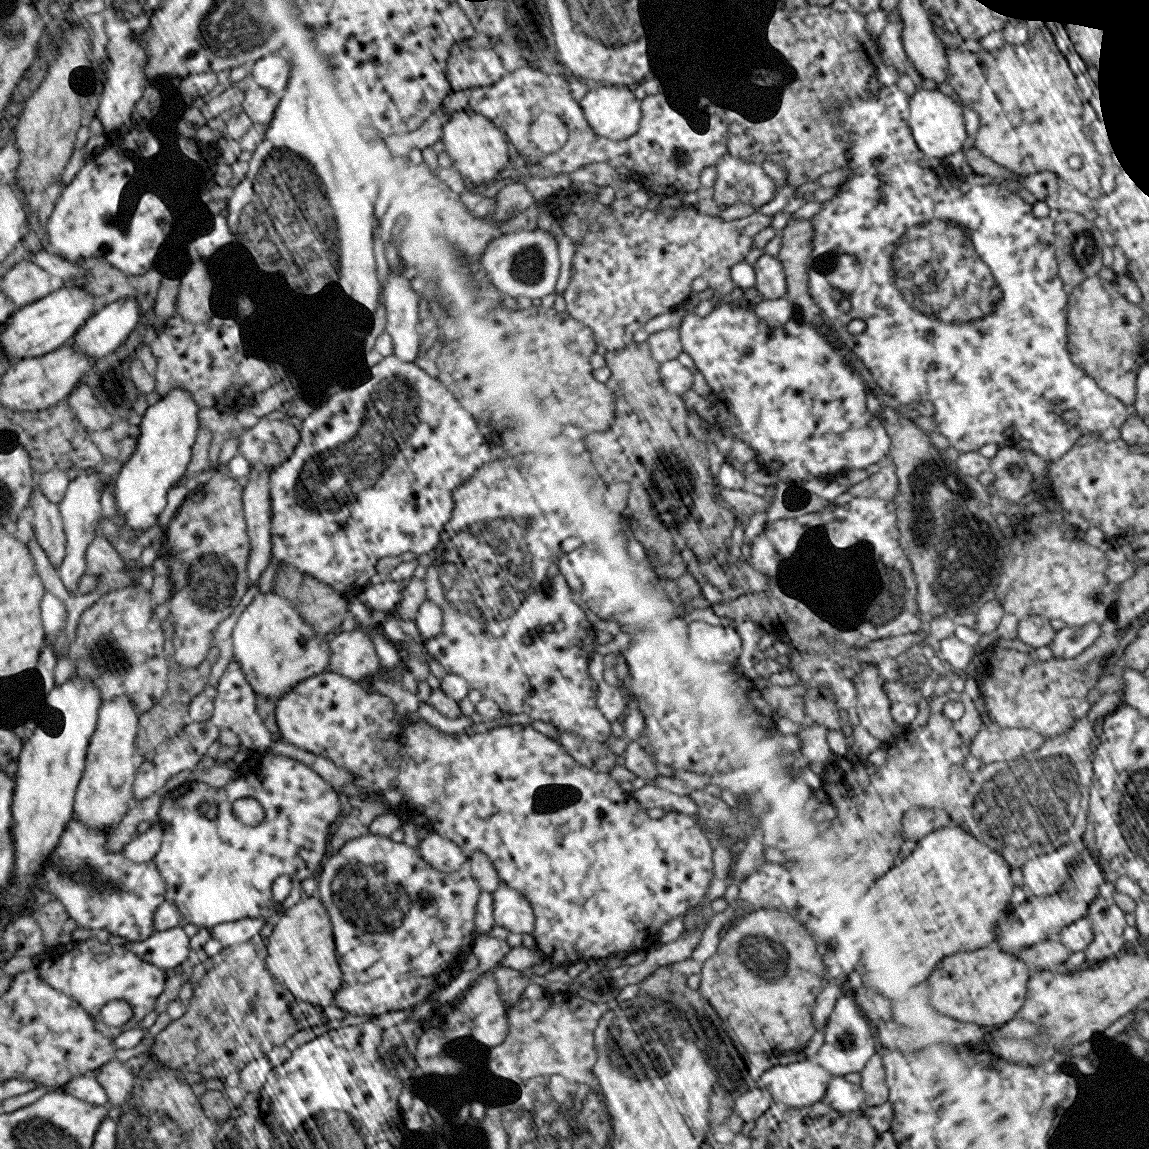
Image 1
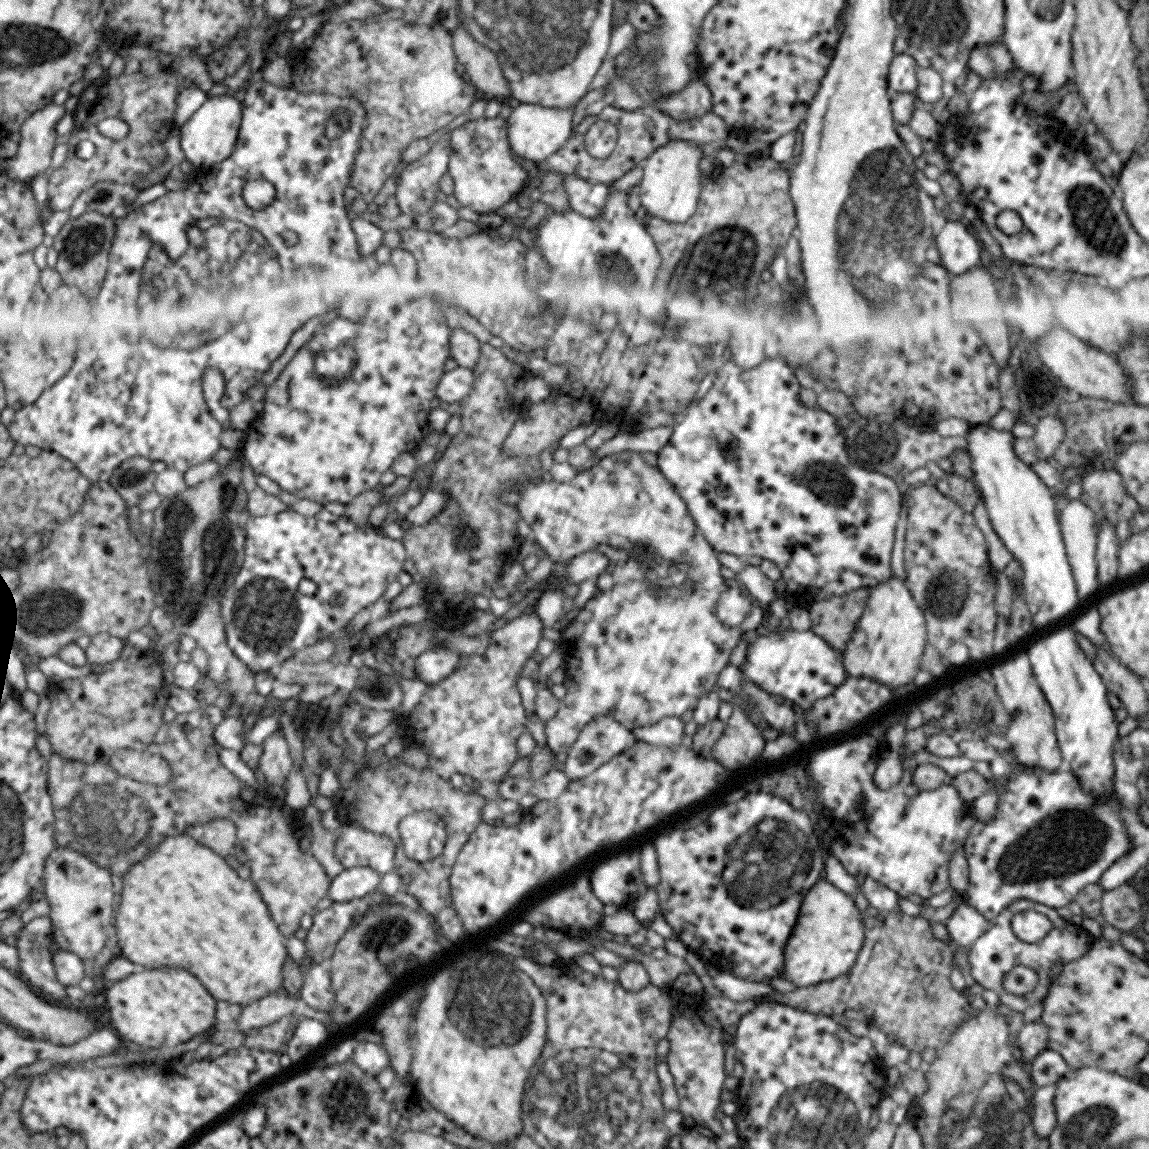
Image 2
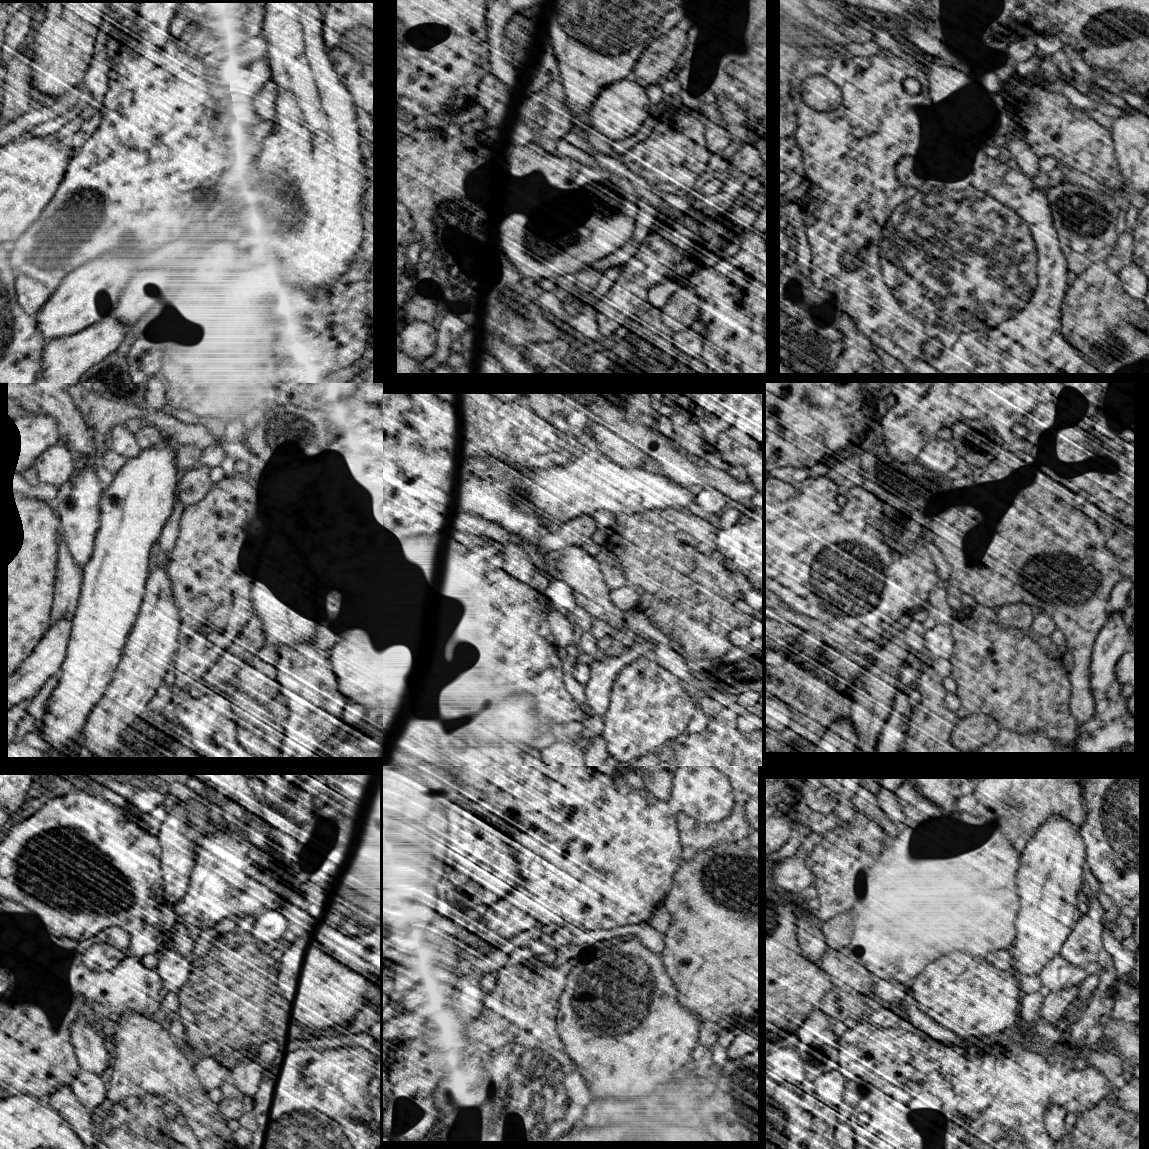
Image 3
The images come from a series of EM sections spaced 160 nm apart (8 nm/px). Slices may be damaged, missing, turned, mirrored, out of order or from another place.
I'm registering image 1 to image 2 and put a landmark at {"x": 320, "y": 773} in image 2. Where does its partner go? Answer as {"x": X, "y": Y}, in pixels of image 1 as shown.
{"x": 821, "y": 747}

